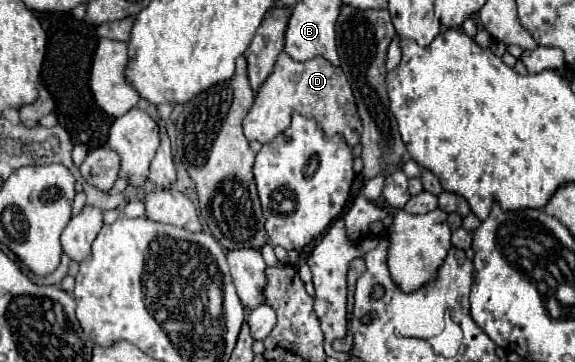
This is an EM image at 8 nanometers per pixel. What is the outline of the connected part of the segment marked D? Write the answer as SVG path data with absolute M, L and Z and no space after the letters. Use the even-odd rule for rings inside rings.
M281 53L277 57L273 73L267 77L263 87L259 89L251 111L243 119L245 137L249 141L269 143L291 125L293 113L313 119L325 137L343 135L349 147L355 147L359 143L363 123L357 113L353 91L341 67L331 65L325 57L315 57L305 63L299 63L287 57L287 53Z

